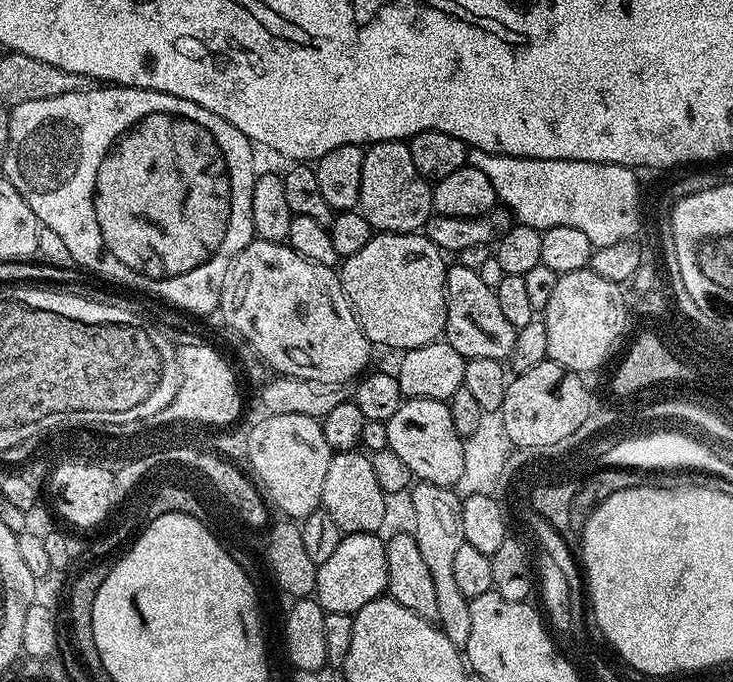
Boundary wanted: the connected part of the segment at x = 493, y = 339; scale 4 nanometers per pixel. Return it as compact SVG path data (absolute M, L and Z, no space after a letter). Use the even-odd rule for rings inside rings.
M453 263L446 274L446 294L448 309L442 336L447 344L454 346L454 350L458 350L465 360L494 358L507 361L514 350L517 329L506 322L498 307L496 290L482 282L477 269Z

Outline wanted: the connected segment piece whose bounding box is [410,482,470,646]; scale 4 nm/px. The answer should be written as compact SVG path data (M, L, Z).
M417 483L411 489L412 496L412 525L410 531L418 542L418 551L422 554L426 567L430 569L430 578L434 578L434 591L436 601L438 601L438 626L458 646L467 645L470 638L470 597L462 594L454 578L454 558L458 551L458 546L464 543L462 534L462 497L455 487L438 486L437 484Z

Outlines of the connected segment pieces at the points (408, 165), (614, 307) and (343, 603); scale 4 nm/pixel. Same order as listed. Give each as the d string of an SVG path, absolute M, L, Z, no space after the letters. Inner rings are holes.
M383 140L364 148L358 210L377 233L419 233L425 222L433 216L432 184L418 174L418 166L414 166L414 158L410 158L405 141Z
M591 267L557 275L554 294L550 294L550 302L542 309L548 359L572 372L595 373L600 360L610 358L615 336L629 331L630 315L624 291L621 285L594 274Z
M349 532L341 535L338 542L338 550L326 558L316 570L316 590L314 598L324 607L325 612L347 612L354 614L366 606L366 602L374 602L385 595L388 586L388 575L386 574L386 550L385 541L379 540L379 535L371 532Z

